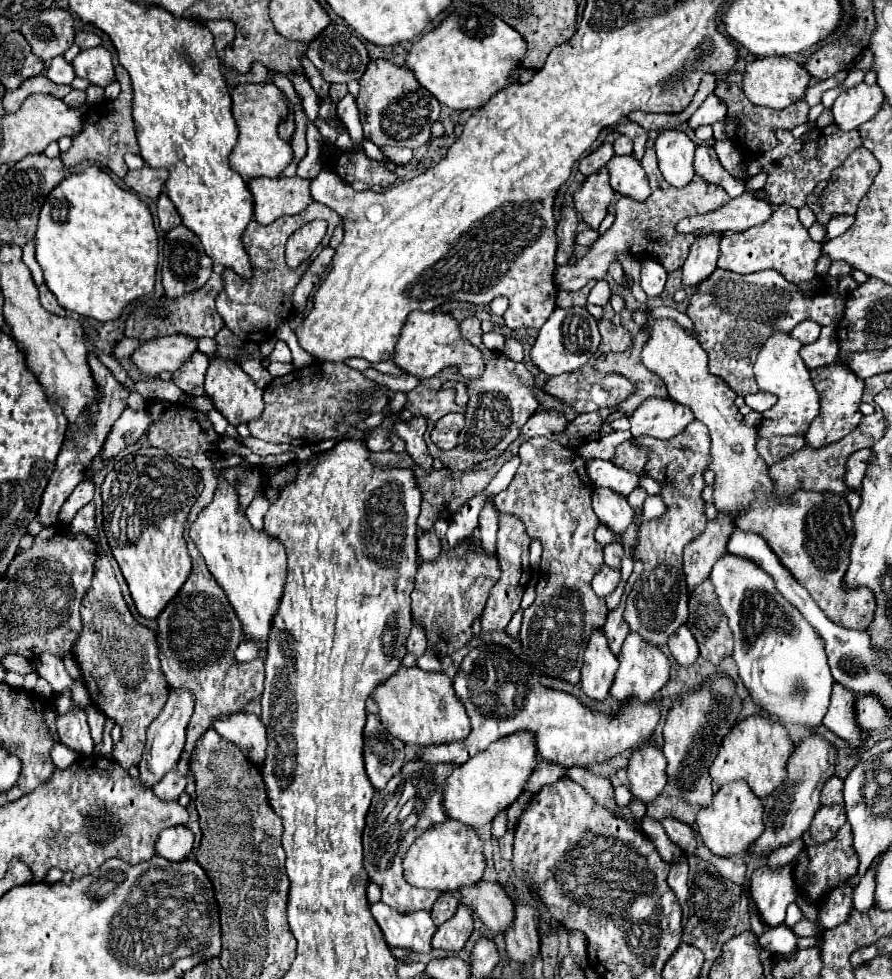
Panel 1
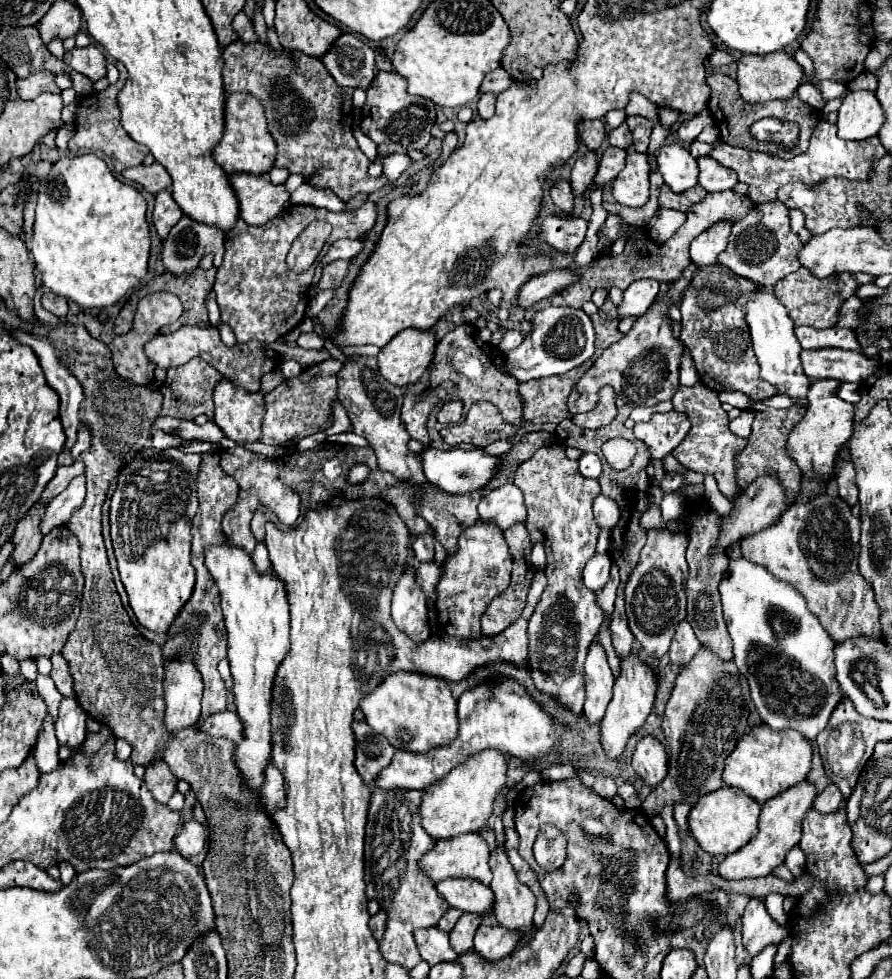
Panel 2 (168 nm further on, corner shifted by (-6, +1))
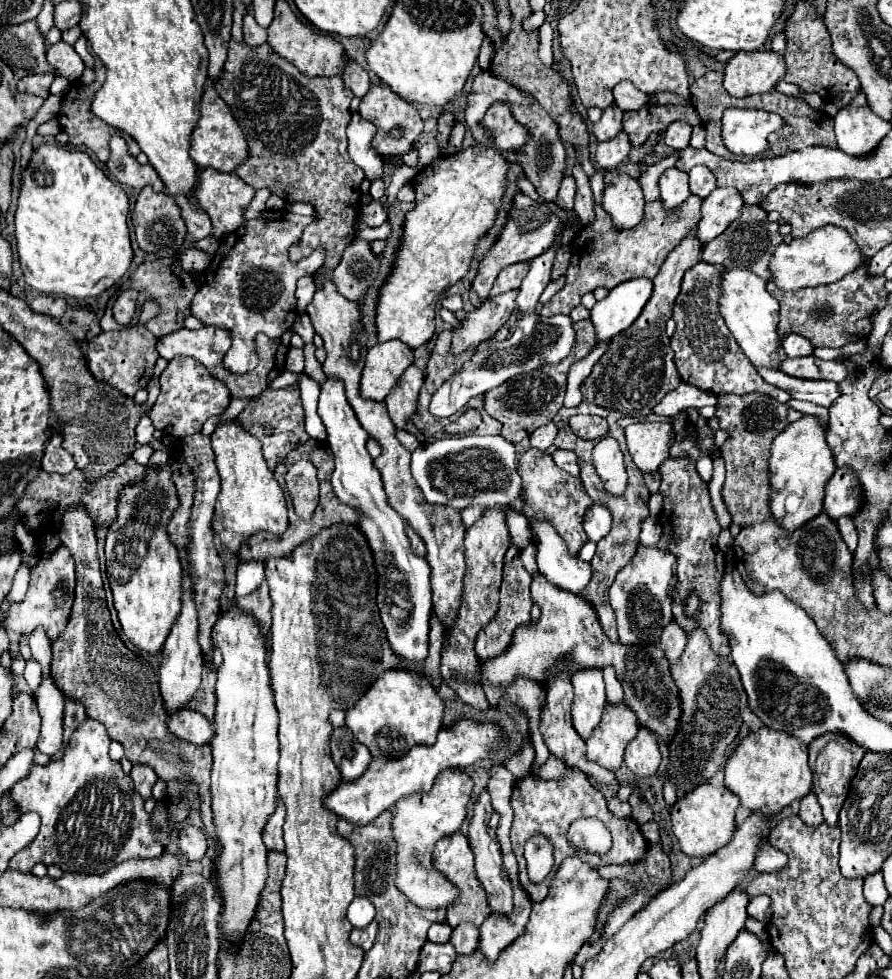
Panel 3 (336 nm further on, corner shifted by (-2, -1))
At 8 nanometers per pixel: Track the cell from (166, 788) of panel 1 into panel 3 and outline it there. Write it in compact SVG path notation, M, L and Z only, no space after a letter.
M135 764L129 776L133 778L135 790L137 790L143 798L151 798L151 788L153 788L153 784L157 782L157 774L153 772L153 768L149 768L149 766L145 766L145 764Z

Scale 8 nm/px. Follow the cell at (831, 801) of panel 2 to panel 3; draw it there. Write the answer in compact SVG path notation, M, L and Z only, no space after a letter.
M813 792L799 802L799 812L797 812L797 816L799 816L807 826L819 826L819 824L823 822L821 806L819 806L819 802L817 802L817 798L815 798Z

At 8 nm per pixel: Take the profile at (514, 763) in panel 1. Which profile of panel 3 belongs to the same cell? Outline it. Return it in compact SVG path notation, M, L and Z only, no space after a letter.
M443 770L437 780L433 782L433 788L423 794L411 794L397 804L393 804L393 840L397 842L397 876L395 884L397 888L419 908L447 908L459 894L459 890L445 880L441 872L433 868L431 852L437 840L443 836L449 836L457 832L465 820L467 814L467 802L471 798L473 782L469 776L465 776L461 770Z

